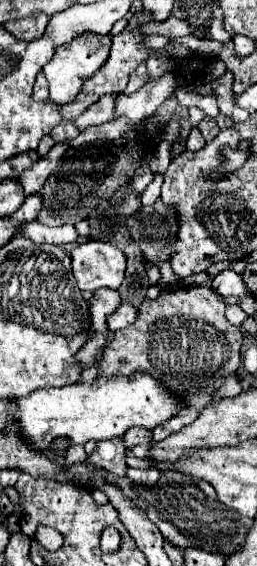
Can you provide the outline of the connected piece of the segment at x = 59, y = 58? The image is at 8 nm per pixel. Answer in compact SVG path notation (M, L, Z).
M87 33L87 35L77 35L71 39L71 43L55 47L55 55L49 63L43 65L43 75L49 83L49 99L63 105L75 99L79 93L83 81L91 77L109 57L109 47L111 47L111 37L109 35L97 35L97 33Z

